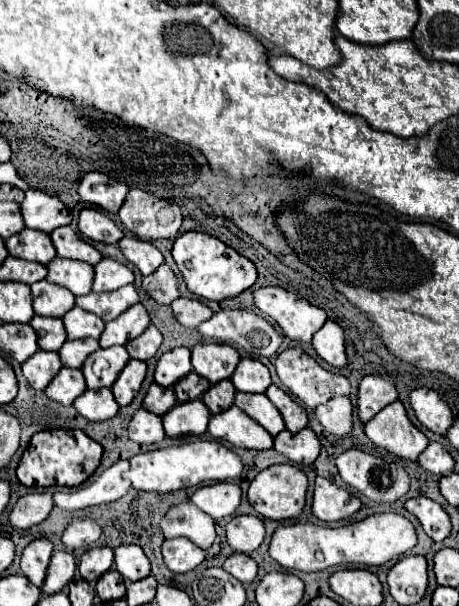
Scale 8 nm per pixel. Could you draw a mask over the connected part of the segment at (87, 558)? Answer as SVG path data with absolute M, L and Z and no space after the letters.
M91 548L81 556L79 574L89 584L95 584L97 578L111 568L111 562L113 562L113 550L111 548Z

